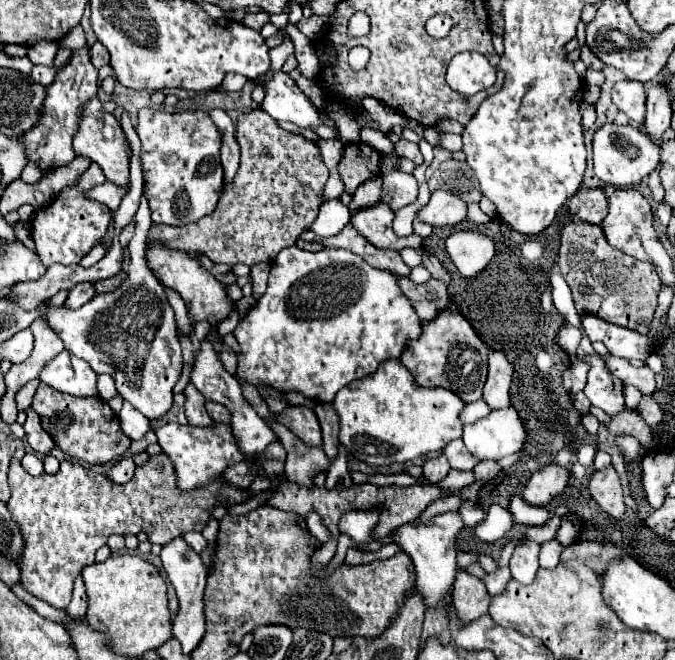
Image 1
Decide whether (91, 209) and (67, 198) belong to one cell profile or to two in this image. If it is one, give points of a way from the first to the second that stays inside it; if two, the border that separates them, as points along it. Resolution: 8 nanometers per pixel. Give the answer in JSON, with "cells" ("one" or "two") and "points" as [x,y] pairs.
{"cells":"one","points":[[79,202]]}

